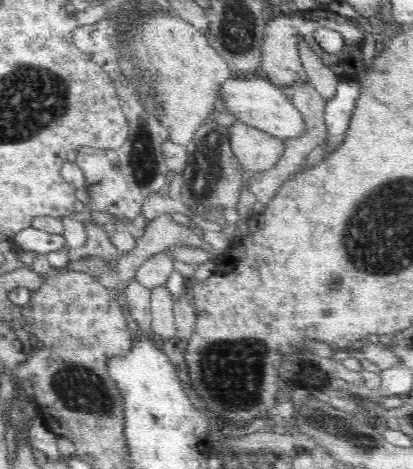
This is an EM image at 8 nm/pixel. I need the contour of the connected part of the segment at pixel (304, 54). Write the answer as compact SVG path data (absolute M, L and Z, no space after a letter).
M300 38L297 43L299 58L304 66L308 81L314 86L314 89L324 99L332 99L336 93L336 86L340 78L326 65L320 56L308 46L304 38Z

